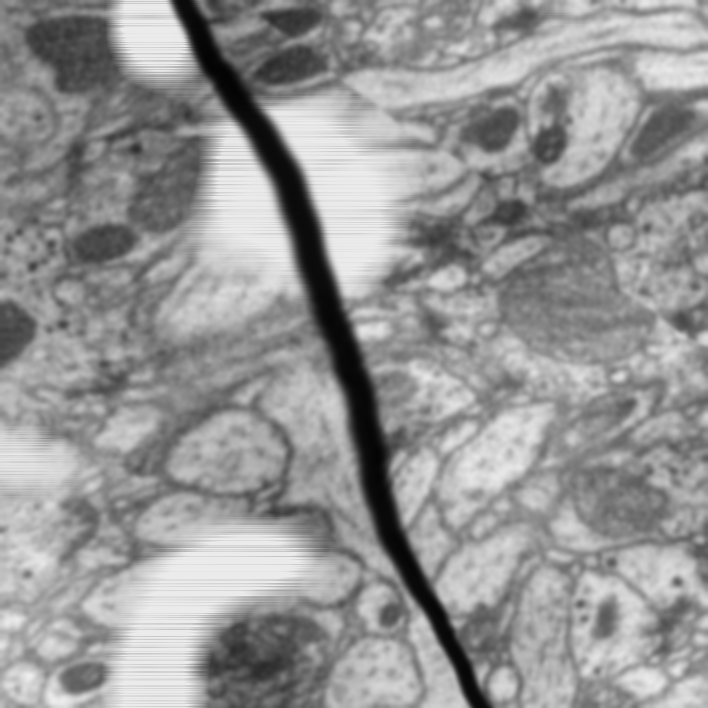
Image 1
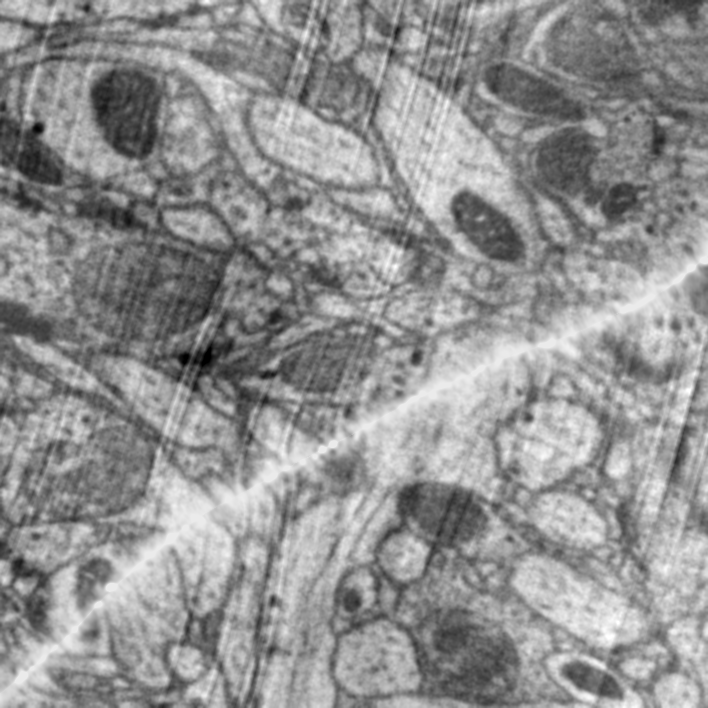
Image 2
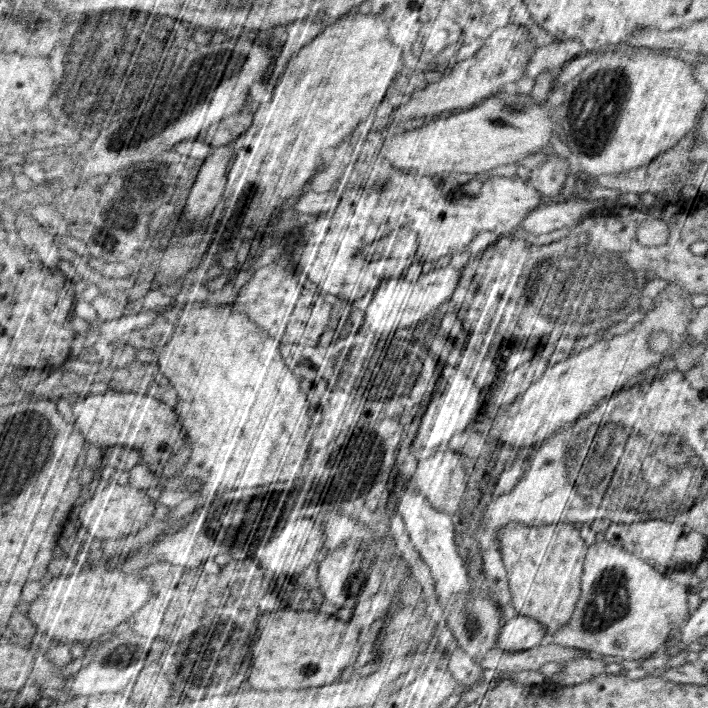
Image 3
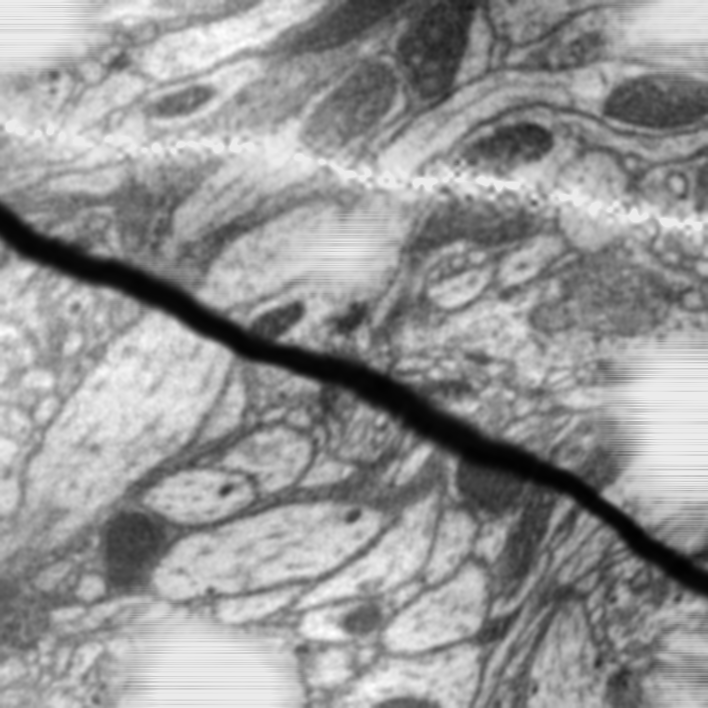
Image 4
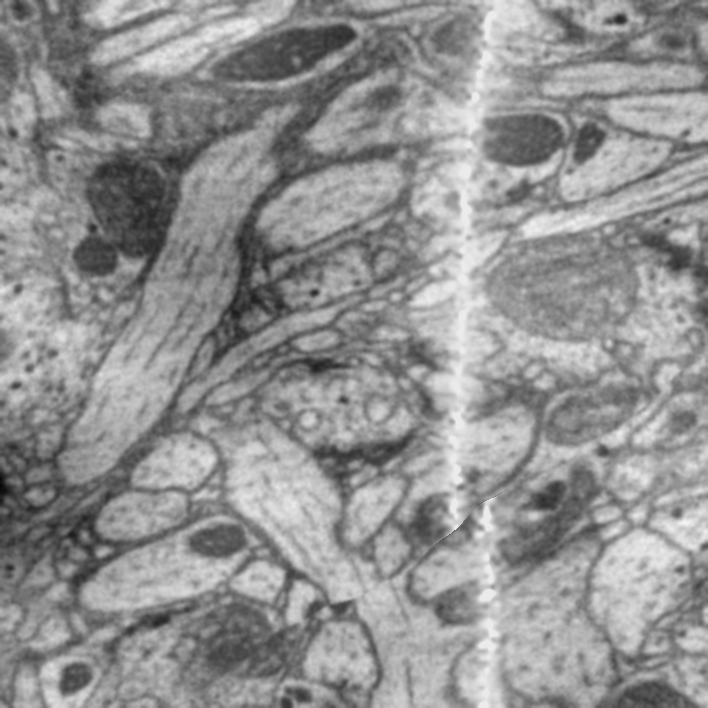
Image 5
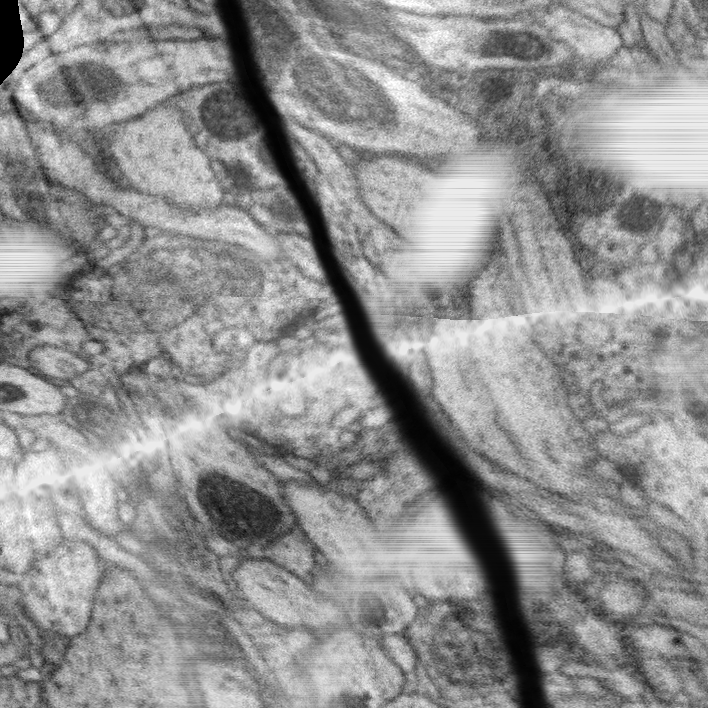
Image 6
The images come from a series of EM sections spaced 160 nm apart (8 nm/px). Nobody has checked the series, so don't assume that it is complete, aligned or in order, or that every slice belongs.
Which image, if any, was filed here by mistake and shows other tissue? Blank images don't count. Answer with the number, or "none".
none

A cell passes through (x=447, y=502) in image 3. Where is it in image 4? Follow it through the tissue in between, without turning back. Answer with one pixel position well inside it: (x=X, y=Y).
(x=454, y=539)

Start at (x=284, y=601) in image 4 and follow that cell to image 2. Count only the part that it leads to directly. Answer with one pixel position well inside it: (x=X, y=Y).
(x=404, y=558)

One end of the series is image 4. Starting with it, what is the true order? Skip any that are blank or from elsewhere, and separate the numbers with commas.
4, 6, 5, 1, 2, 3

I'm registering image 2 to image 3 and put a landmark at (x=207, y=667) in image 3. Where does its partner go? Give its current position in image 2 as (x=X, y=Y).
(x=476, y=668)

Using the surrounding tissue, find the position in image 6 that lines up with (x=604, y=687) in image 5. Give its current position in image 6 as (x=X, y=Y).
(x=74, y=698)

